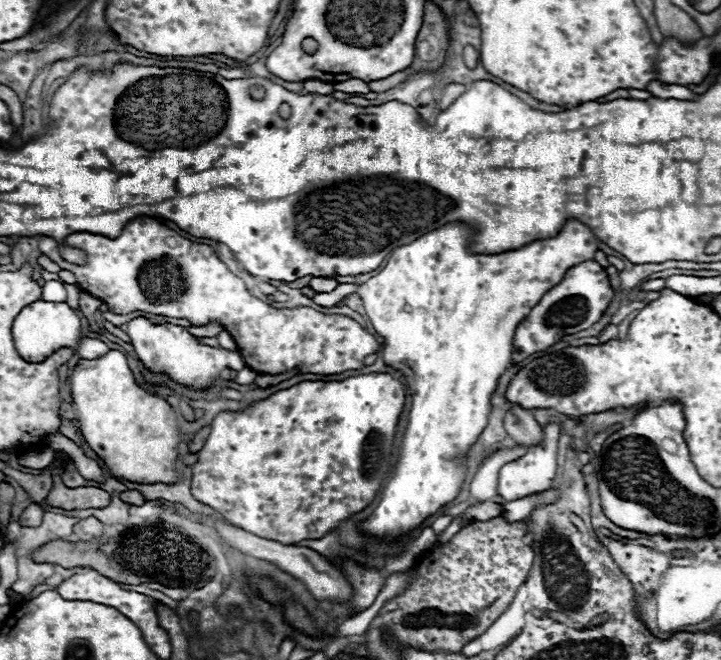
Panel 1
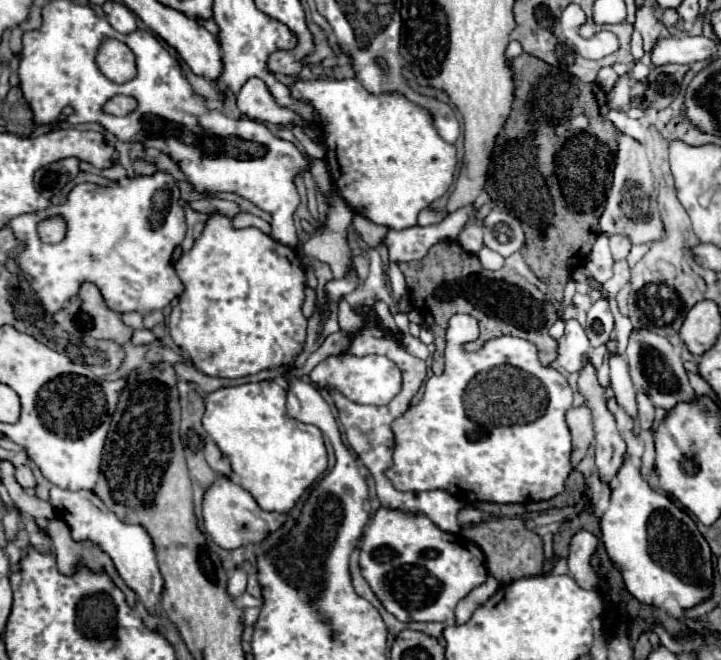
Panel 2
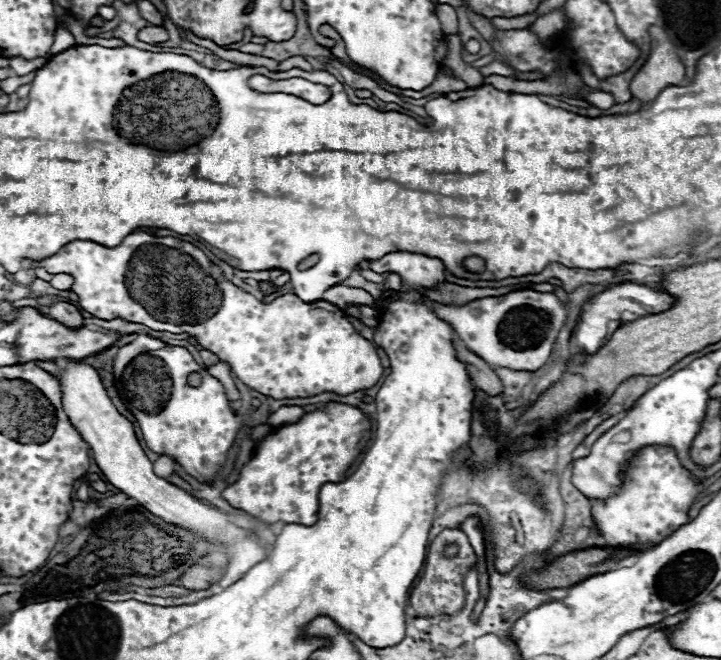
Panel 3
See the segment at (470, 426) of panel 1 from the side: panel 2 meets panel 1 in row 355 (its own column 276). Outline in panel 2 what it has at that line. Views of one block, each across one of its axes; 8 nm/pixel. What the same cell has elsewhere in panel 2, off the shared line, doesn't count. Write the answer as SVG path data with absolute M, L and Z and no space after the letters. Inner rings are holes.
M272 380L210 392L202 424L262 510L288 514L328 468L322 432L288 416L286 390Z

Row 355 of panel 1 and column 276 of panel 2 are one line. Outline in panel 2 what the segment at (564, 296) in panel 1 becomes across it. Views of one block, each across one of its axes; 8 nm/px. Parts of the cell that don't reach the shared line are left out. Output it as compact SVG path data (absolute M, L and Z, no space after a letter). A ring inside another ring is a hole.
M218 476L212 482L212 486L204 492L202 520L204 520L206 534L212 538L214 544L218 544L224 550L236 550L240 546L250 548L250 546L266 540L268 534L272 534L274 530L284 526L286 516L278 514L278 512L262 510L246 488L242 488L238 482L234 482L228 476Z

